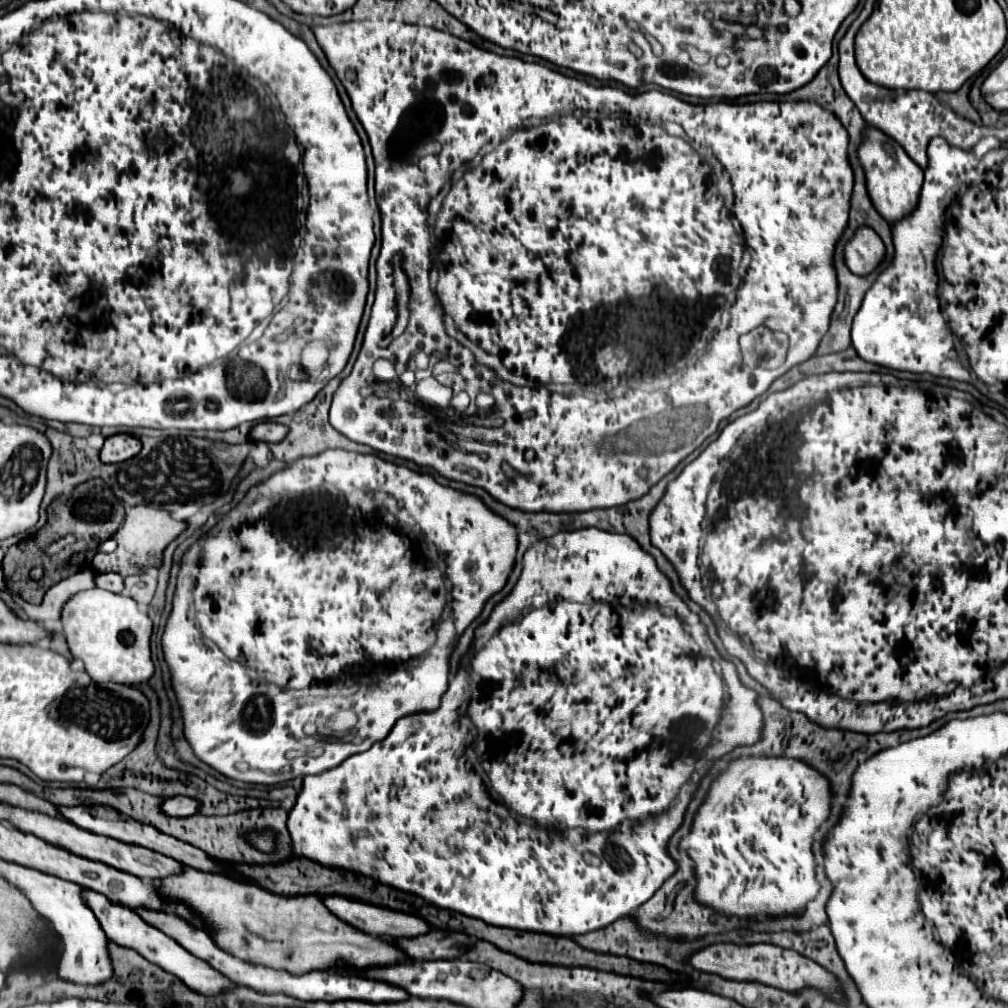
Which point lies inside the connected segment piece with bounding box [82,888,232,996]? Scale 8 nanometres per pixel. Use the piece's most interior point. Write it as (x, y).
(121, 926)

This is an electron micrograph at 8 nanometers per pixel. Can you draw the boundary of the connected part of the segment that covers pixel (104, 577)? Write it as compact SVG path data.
M113 572L96 573L96 576L94 576L94 582L96 582L98 588L114 592L114 594L120 594L124 589L122 577Z

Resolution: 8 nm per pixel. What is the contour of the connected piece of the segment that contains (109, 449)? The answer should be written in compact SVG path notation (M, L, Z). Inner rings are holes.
M116 434L106 438L104 448L100 452L100 460L104 464L114 464L114 462L122 462L128 460L132 456L138 454L140 448L140 440L130 436L130 434Z

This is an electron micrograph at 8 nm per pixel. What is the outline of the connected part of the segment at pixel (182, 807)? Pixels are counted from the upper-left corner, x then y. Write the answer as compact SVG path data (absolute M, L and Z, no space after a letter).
M174 796L174 798L164 798L160 810L166 814L166 816L180 816L180 818L186 818L190 814L196 814L200 808L198 800L194 798L186 798L186 796Z

